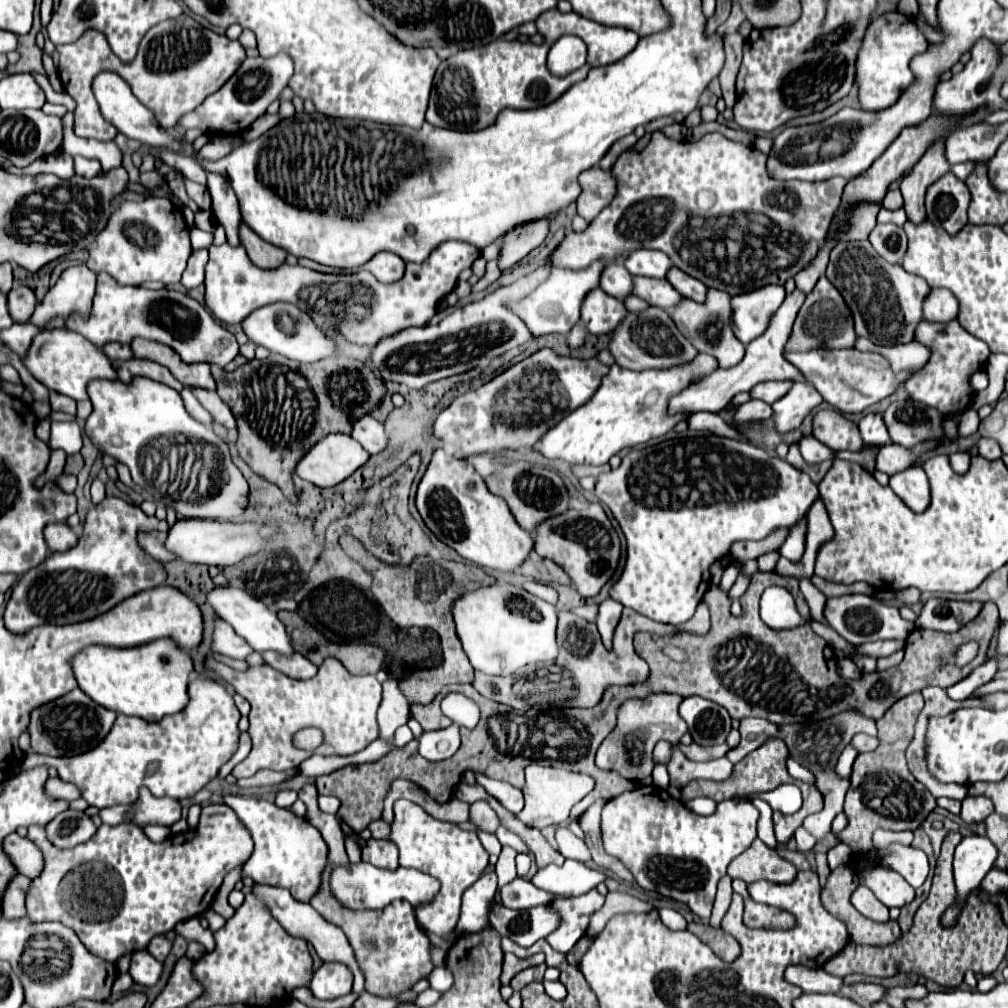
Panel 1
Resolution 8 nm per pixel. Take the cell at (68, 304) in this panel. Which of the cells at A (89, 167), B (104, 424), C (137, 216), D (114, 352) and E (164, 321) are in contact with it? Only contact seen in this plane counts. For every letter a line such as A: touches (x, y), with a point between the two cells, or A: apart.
A: apart
B: apart
C: touches (89, 268)
D: apart
E: touches (91, 306)

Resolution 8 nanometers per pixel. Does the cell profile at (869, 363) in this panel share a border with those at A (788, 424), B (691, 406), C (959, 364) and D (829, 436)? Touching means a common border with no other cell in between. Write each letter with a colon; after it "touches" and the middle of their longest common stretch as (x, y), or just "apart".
A: touches (816, 389)
B: touches (795, 366)
C: touches (908, 378)
D: touches (839, 411)

